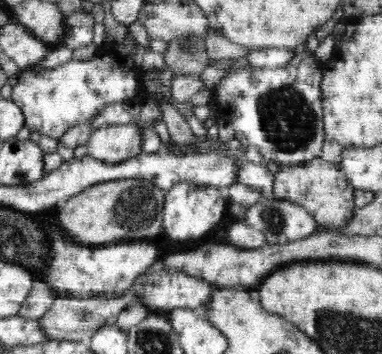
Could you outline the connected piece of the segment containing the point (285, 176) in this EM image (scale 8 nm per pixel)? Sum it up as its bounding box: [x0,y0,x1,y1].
[272,157,356,229]

